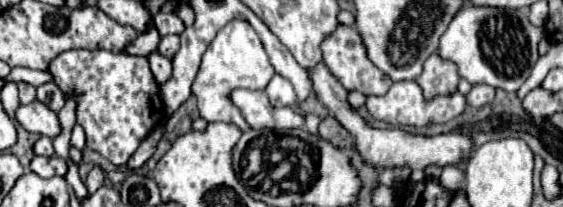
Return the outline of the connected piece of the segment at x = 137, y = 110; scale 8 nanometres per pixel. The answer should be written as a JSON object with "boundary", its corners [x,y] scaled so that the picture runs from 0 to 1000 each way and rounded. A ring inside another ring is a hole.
{"boundary":[[[126,237],[101,266],[83,343],[112,459],[137,498],[137,594],[151,623],[155,710],[179,739],[201,797],[222,797],[243,729],[247,691],[293,565],[293,507],[261,275],[236,275],[183,237]]]}

